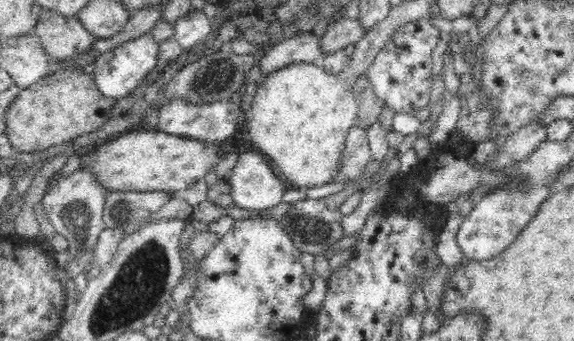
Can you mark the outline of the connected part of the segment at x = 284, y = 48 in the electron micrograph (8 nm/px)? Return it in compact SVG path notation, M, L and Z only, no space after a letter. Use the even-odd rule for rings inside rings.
M310 30L298 32L293 36L276 43L263 55L259 63L263 77L290 63L312 64L318 57L324 56L320 38Z

